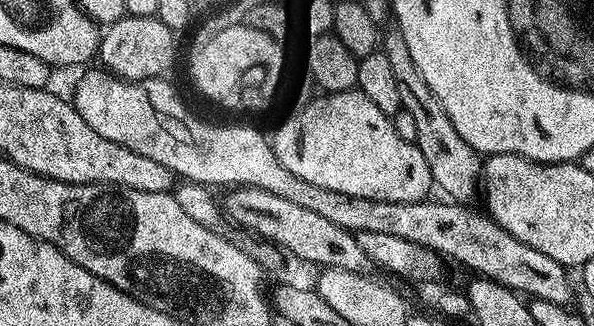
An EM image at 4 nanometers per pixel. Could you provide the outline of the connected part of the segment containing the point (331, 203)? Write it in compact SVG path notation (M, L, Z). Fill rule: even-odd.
M95 68L84 71L89 73L81 75L76 94L70 97L78 115L82 115L98 135L110 139L110 143L130 147L130 151L138 151L138 155L146 155L162 163L162 167L170 167L174 175L187 182L209 187L228 185L265 189L274 195L282 195L282 199L290 199L290 203L298 203L298 207L306 207L306 211L323 215L330 219L330 223L338 223L338 227L352 233L398 235L398 239L418 243L441 258L449 257L465 265L477 278L493 281L517 295L562 306L569 304L572 285L568 282L569 270L565 266L550 259L550 255L542 255L542 251L534 251L534 247L514 239L514 235L491 216L475 213L467 204L449 203L444 199L390 203L362 199L362 195L342 195L326 187L317 187L315 183L306 183L306 179L298 179L294 171L282 167L282 159L278 159L272 149L271 140L263 137L254 126L239 123L231 128L226 123L211 125L208 121L199 121L180 102L179 95L168 86L171 84L167 80L148 77L144 81L125 81L115 73Z

